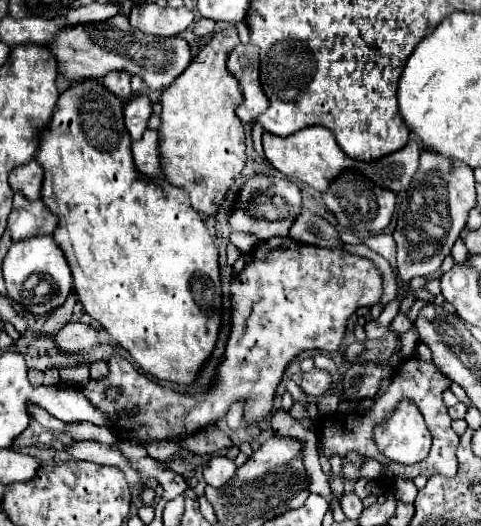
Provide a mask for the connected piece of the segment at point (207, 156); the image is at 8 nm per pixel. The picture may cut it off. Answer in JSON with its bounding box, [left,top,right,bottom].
[158,26,246,214]

